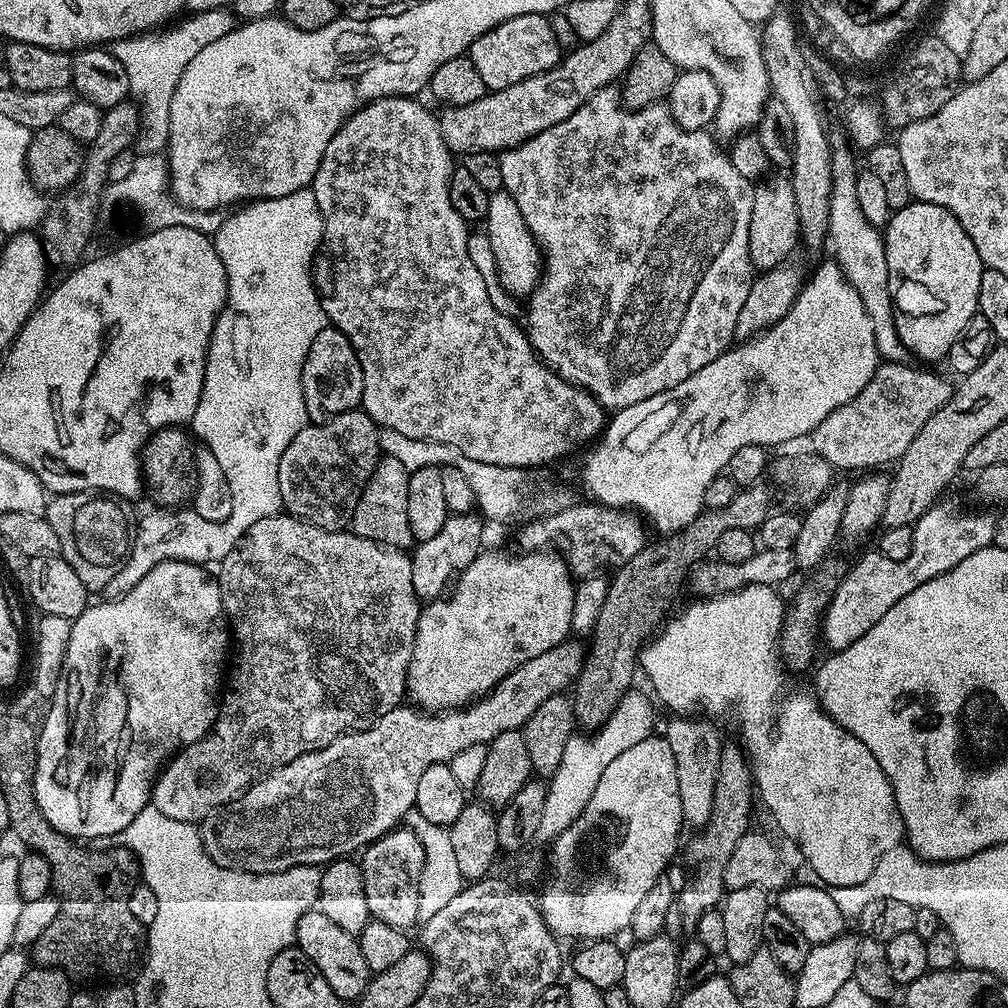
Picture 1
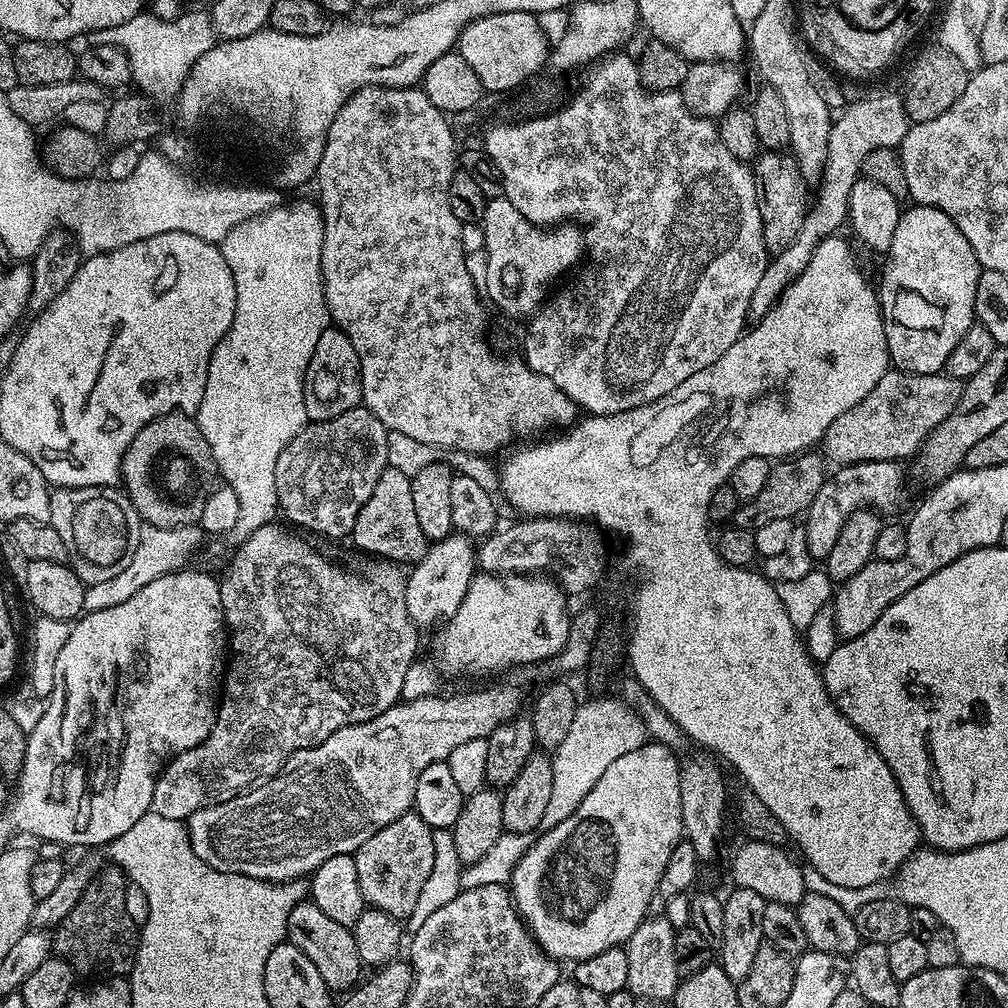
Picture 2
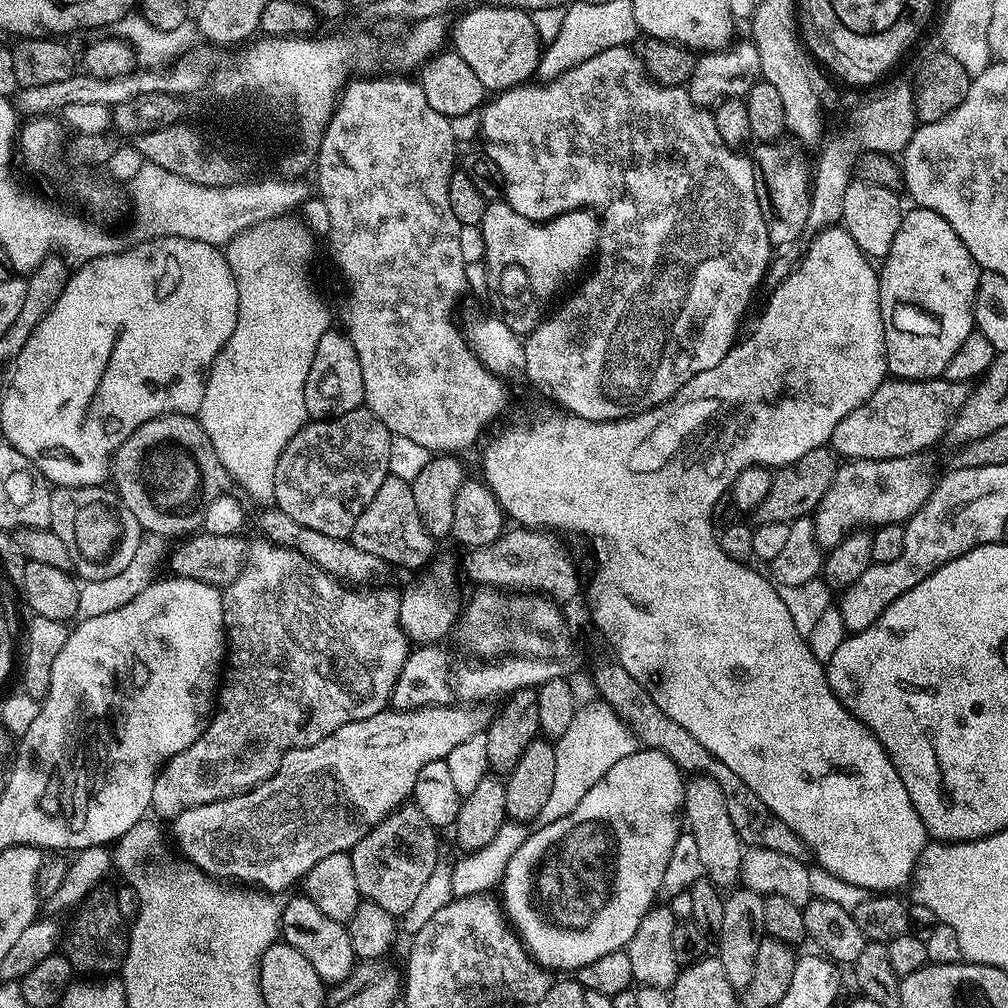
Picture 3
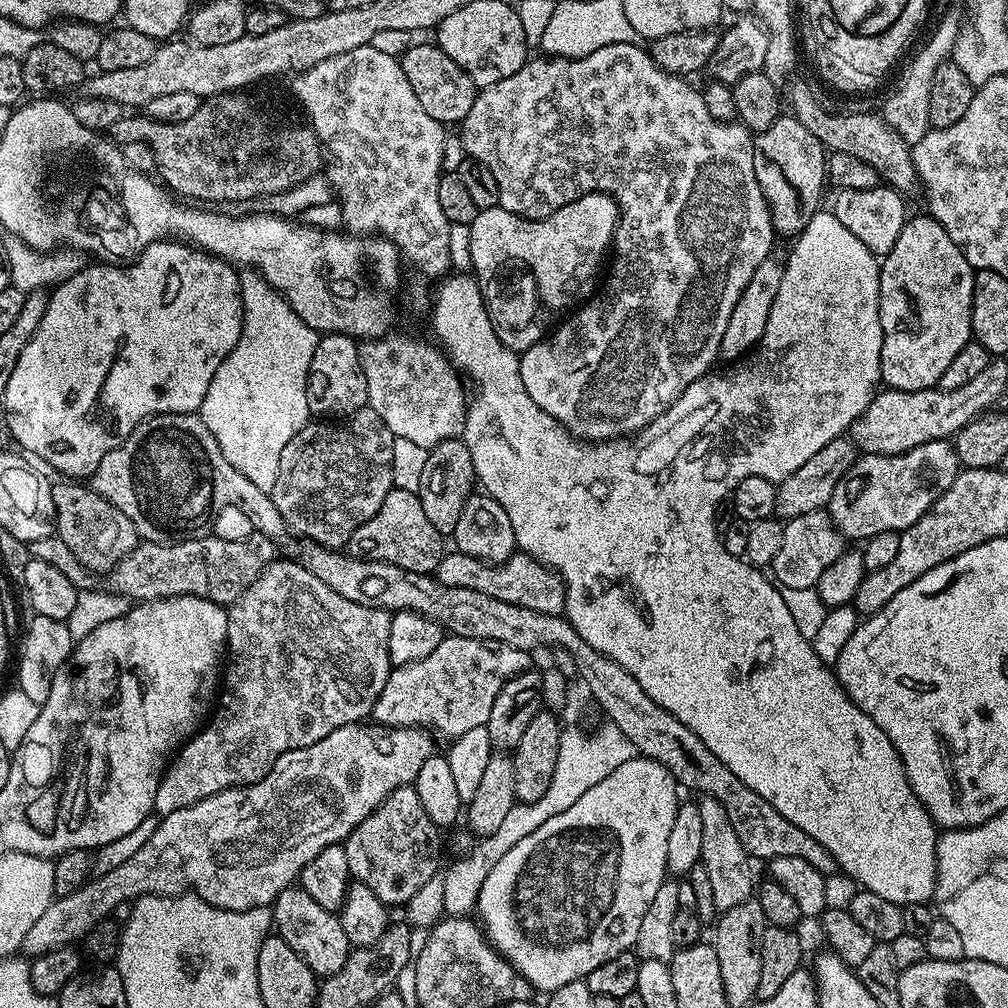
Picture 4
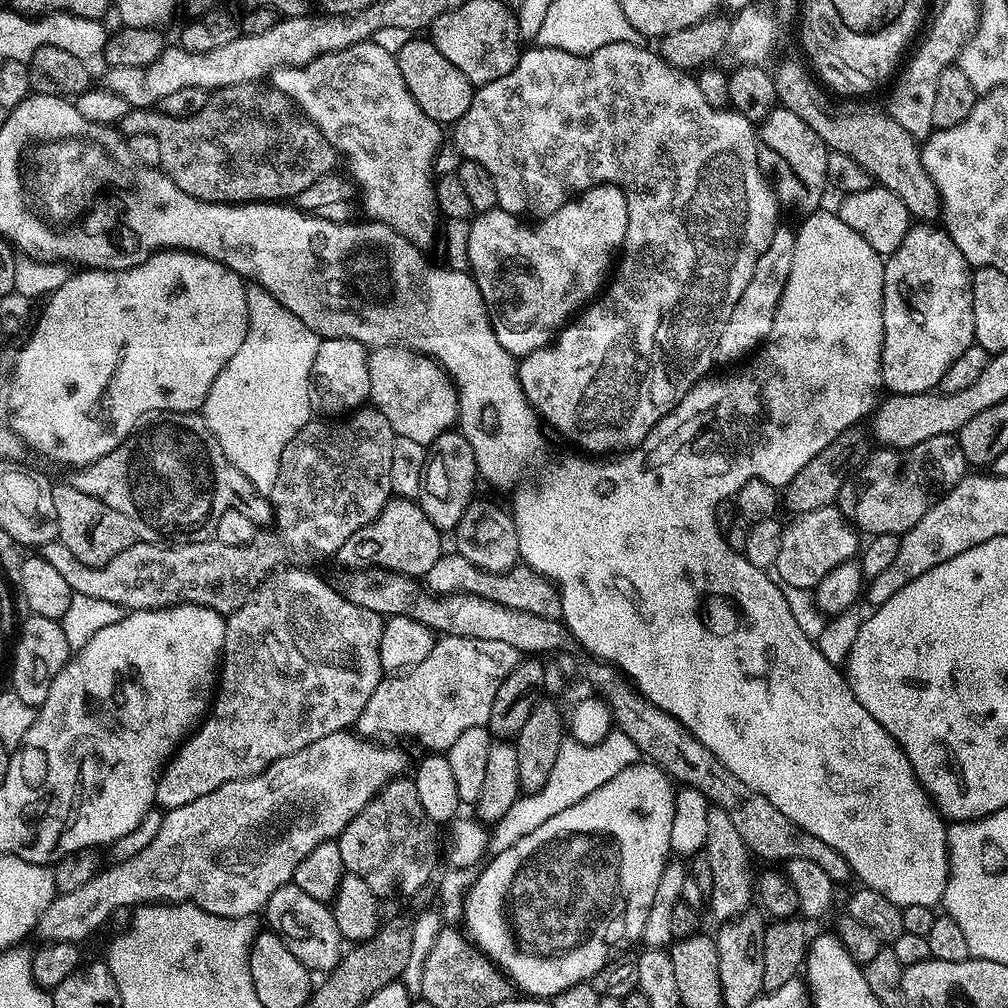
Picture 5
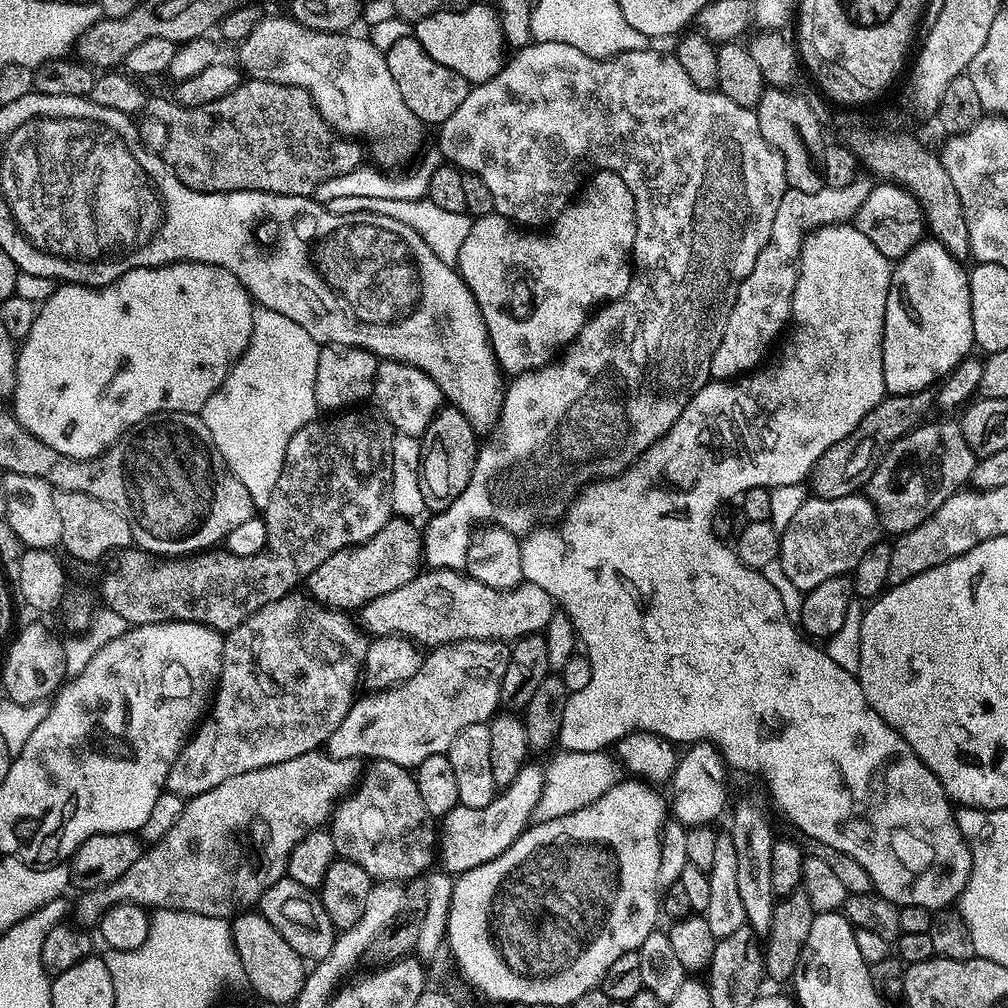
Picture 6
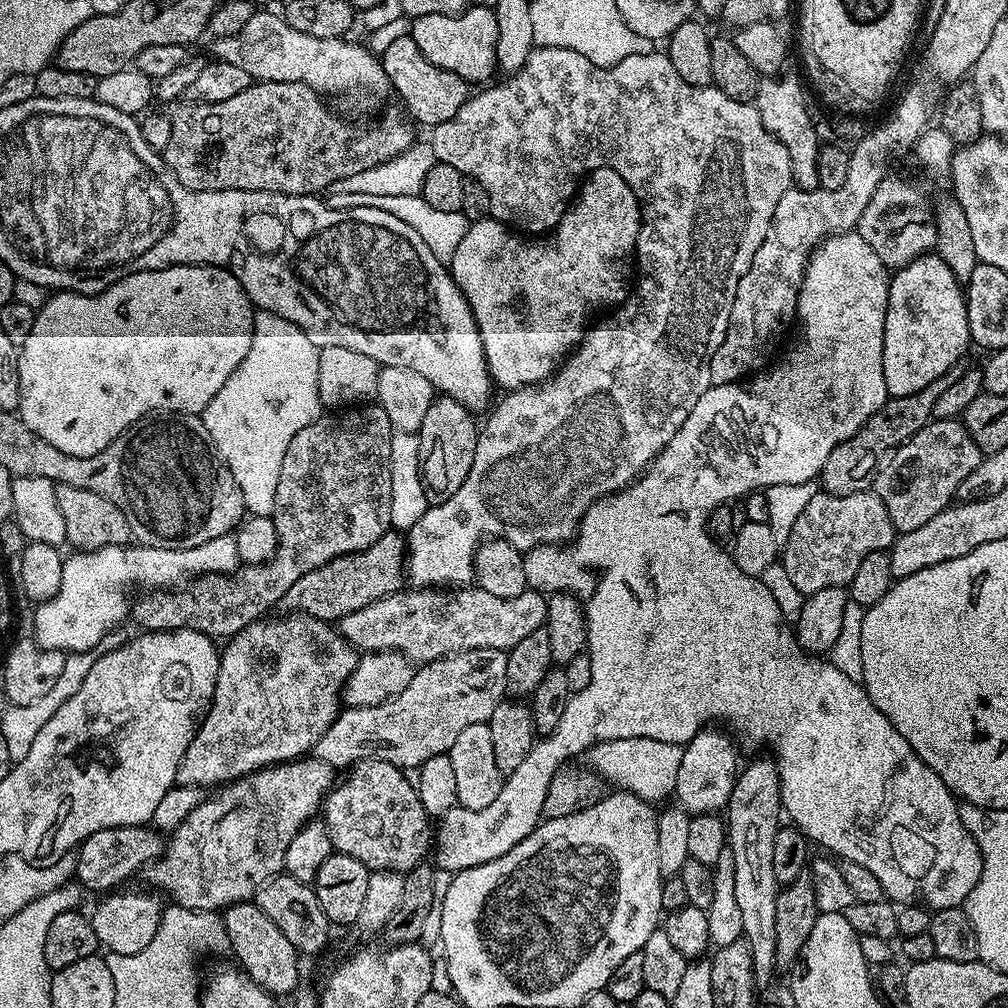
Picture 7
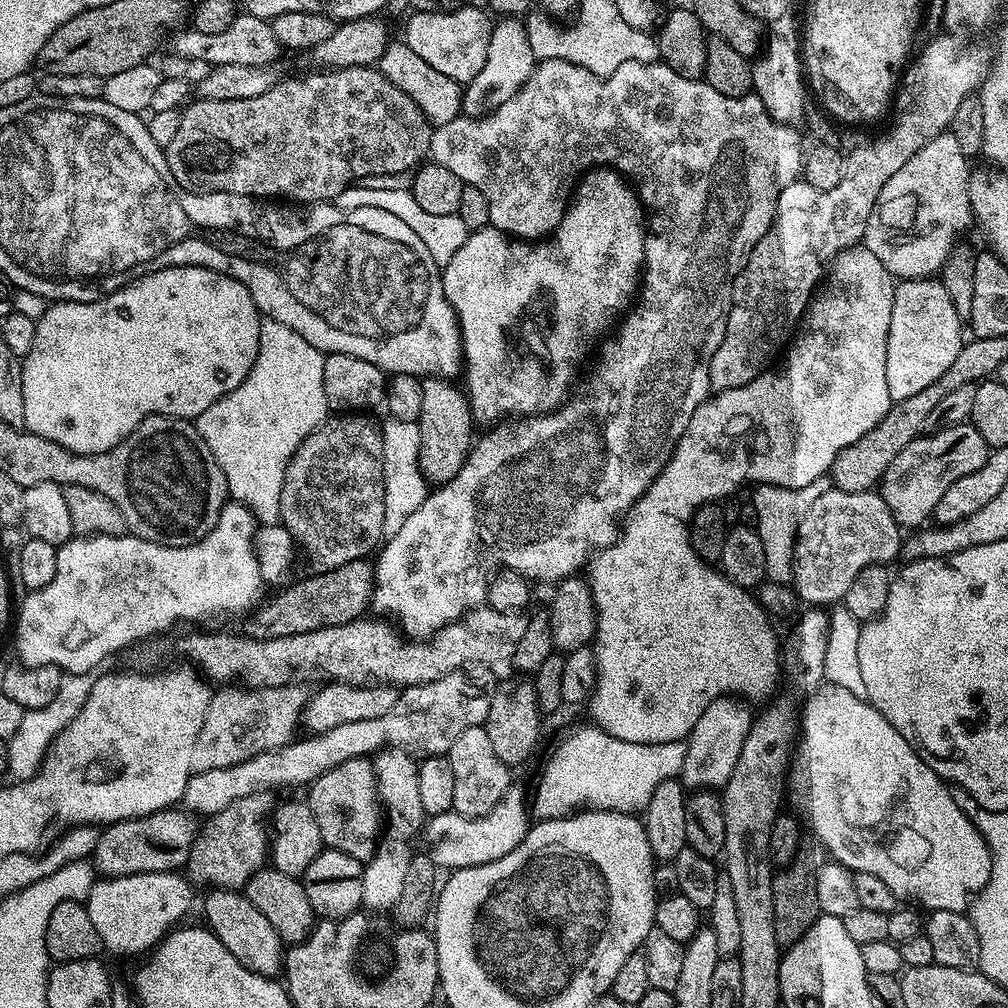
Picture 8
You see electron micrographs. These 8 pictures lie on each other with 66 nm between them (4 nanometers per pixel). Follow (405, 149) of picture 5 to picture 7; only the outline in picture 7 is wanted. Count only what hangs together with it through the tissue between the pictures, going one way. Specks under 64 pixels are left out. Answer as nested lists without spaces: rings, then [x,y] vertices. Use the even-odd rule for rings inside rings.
[[[264,10],[256,11],[233,36],[218,36],[211,42],[212,56],[222,62],[231,62],[246,70],[253,81],[302,82],[325,98],[333,96],[348,108],[362,112],[376,108],[387,96],[390,85],[386,70],[380,65],[379,55],[367,52],[360,44],[351,44],[348,38],[313,38],[294,30],[284,21],[283,15]]]

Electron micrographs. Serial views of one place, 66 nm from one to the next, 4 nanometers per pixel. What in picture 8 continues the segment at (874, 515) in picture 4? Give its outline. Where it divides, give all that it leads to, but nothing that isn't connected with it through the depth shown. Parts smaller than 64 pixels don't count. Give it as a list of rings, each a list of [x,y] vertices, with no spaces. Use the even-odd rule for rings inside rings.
[[[965,422],[953,428],[929,431],[919,436],[906,450],[901,450],[898,458],[886,466],[884,476],[878,485],[880,497],[890,506],[890,514],[904,530],[916,530],[925,523],[924,520],[935,513],[938,501],[946,489],[965,474],[974,474],[989,454],[988,443],[978,434],[971,422]]]

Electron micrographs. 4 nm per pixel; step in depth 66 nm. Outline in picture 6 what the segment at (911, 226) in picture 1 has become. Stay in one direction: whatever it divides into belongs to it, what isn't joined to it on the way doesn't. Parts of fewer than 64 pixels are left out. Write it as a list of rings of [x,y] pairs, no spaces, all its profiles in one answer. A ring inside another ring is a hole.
[[[935,238],[921,240],[895,261],[884,319],[885,393],[905,396],[931,389],[973,351],[974,318],[970,314],[970,286],[964,267]]]

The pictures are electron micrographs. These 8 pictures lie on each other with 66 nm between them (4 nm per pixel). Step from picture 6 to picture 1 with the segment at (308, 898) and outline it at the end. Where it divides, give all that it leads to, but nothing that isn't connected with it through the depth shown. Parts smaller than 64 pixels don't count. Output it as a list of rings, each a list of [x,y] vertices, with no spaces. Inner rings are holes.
[[[315,908],[299,919],[296,944],[314,962],[340,1000],[354,1002],[360,998],[371,980],[372,973],[362,955],[359,939],[353,933],[335,925],[326,914]]]

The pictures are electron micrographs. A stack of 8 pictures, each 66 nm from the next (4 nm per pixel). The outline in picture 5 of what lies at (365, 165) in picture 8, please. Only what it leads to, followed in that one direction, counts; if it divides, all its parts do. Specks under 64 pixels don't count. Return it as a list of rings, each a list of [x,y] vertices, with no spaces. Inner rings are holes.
[[[268,82],[217,88],[198,114],[182,118],[168,116],[156,108],[129,108],[118,127],[125,137],[154,134],[162,150],[159,167],[176,183],[178,190],[186,190],[186,194],[211,204],[291,201],[299,198],[306,186],[314,186],[318,178],[333,175],[335,168],[332,167],[338,161],[336,147],[318,130],[315,122],[304,115],[288,95]]]

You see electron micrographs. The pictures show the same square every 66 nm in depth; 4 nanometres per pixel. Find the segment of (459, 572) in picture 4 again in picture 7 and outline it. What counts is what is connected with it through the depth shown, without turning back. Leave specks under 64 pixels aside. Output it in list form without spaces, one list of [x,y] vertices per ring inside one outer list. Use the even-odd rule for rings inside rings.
[[[464,586],[453,596],[439,596],[436,590],[401,590],[383,596],[378,602],[370,602],[370,606],[362,606],[362,610],[354,610],[354,614],[345,616],[339,621],[338,631],[353,648],[361,653],[367,652],[402,652],[409,660],[423,666],[441,656],[450,656],[453,652],[478,650],[502,650],[518,646],[526,634],[534,634],[534,630],[545,627],[548,618],[548,601],[545,593],[539,590],[527,590],[517,597],[500,598],[487,593],[479,586]]]

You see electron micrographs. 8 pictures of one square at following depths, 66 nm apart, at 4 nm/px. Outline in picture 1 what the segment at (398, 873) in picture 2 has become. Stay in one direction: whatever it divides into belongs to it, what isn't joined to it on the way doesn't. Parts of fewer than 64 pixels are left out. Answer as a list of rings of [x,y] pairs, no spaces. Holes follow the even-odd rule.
[[[407,826],[393,828],[391,832],[379,836],[374,843],[363,849],[358,863],[371,919],[381,920],[390,926],[405,930],[411,929],[410,926],[416,919],[421,919],[420,879],[424,862],[422,842]]]

